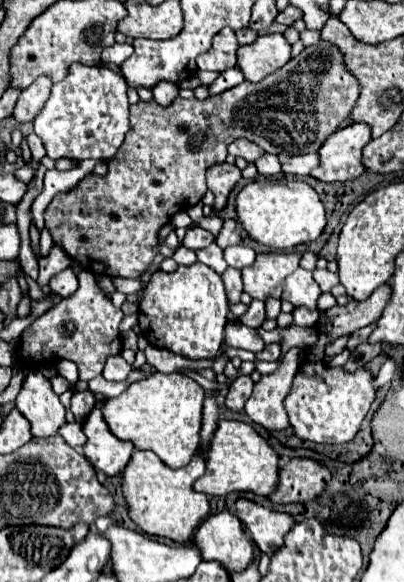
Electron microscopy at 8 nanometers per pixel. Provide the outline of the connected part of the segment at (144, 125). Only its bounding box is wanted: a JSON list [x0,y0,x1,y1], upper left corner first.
[44,41,360,279]

